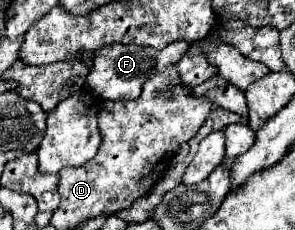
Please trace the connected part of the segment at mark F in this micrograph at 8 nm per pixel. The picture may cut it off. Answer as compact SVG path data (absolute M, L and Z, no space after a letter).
M170 42L166 48L150 48L138 44L110 44L96 52L94 62L90 64L90 74L86 78L86 86L90 92L104 100L136 100L140 90L148 78L162 74L164 70L172 70L178 66L184 52L188 52L188 42Z

